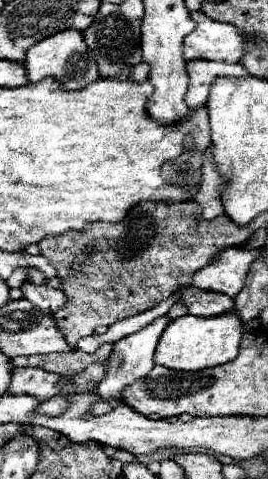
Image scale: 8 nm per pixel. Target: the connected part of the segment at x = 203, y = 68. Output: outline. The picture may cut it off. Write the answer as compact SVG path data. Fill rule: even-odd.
M191 61L187 65L189 75L189 87L185 93L185 103L189 109L199 109L207 103L209 87L215 81L215 77L231 77L231 75L249 75L247 69L243 69L241 63L219 63L219 61Z

